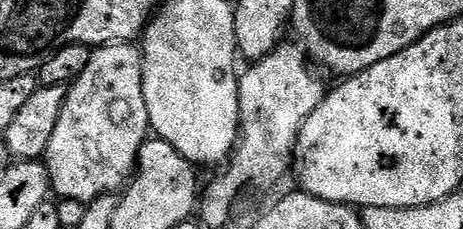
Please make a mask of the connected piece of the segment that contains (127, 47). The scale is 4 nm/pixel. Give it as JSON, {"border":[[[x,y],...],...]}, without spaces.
{"border":[[[110,43],[108,47],[96,48],[90,54],[83,73],[79,73],[66,92],[55,133],[51,133],[51,145],[43,156],[43,162],[49,168],[52,194],[88,205],[92,199],[116,192],[116,187],[120,188],[134,174],[141,146],[150,135],[147,101],[143,97],[140,46],[133,43]]]}

